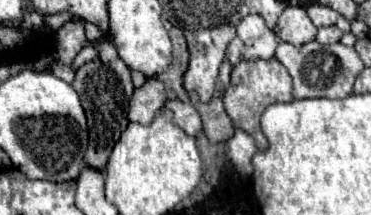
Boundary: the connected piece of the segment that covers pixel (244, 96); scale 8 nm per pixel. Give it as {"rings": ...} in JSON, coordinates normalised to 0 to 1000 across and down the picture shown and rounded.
{"rings":[[[674,274],[674,284],[647,284],[642,302],[631,302],[620,395],[604,433],[604,488],[631,591],[679,628],[695,693],[722,684],[722,656],[701,600],[701,535],[712,526],[722,488],[755,479],[755,470],[787,470],[787,358],[776,349],[771,312],[749,274],[722,274],[722,284]]]}

